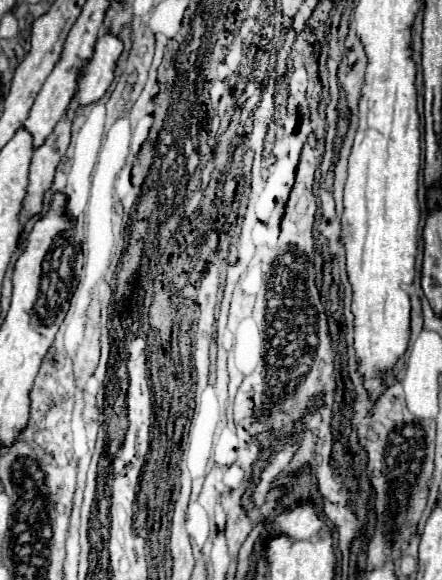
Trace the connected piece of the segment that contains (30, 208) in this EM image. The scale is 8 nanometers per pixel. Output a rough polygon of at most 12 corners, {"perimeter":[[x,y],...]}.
{"perimeter":[[69,111],[33,153],[23,221],[39,215],[69,147]]}

